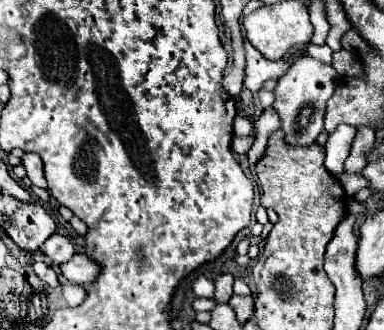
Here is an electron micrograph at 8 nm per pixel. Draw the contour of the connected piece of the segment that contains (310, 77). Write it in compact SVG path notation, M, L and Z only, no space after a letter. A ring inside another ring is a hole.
M307 54L295 58L289 70L279 78L275 88L275 102L273 108L277 110L279 118L283 120L283 130L287 134L287 142L293 146L309 146L317 140L319 132L323 132L323 116L325 104L335 92L337 86L337 72L331 64L323 64Z

